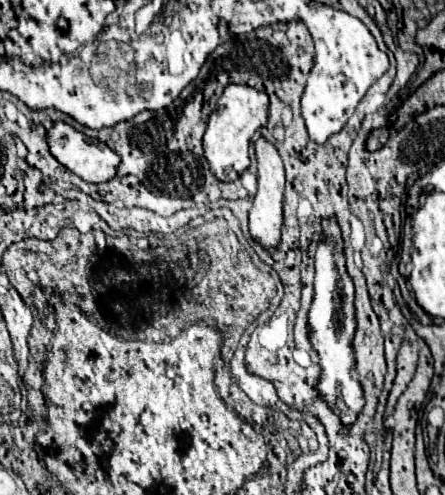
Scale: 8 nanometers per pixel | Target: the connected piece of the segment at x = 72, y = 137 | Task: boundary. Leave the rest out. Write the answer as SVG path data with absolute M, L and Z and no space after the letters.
M62 121L52 123L52 127L46 133L48 133L50 153L64 167L68 167L72 173L76 173L84 181L88 181L88 183L104 183L104 181L108 181L108 179L112 179L116 175L116 167L120 165L120 157L106 143L100 143L96 139L90 139L84 133L76 131L74 127L70 127L70 125L62 123Z

